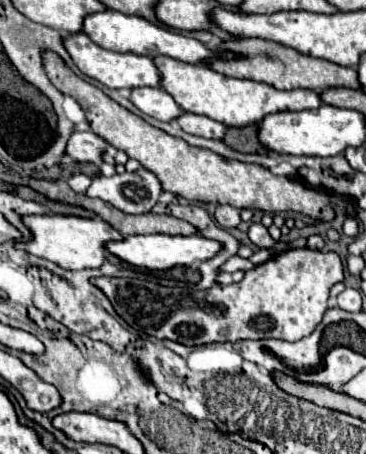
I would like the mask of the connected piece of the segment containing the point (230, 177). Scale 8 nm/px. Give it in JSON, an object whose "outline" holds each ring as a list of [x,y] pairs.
{"outline":[[[42,50],[42,64],[44,72],[50,78],[50,82],[62,92],[72,96],[80,108],[86,114],[86,120],[94,134],[104,138],[110,146],[122,150],[128,154],[128,158],[138,160],[146,170],[154,172],[158,180],[162,182],[162,188],[184,196],[186,200],[198,200],[198,202],[214,202],[214,204],[230,204],[234,208],[258,208],[264,212],[284,212],[294,210],[302,212],[314,220],[332,220],[334,210],[330,206],[328,194],[319,189],[306,186],[302,181],[288,176],[276,176],[268,168],[258,164],[246,164],[238,160],[222,158],[220,154],[204,148],[190,146],[182,138],[174,138],[148,122],[144,122],[140,116],[132,114],[130,110],[116,104],[112,98],[108,98],[102,90],[88,84],[80,76],[76,76],[62,58],[52,50]]]}

